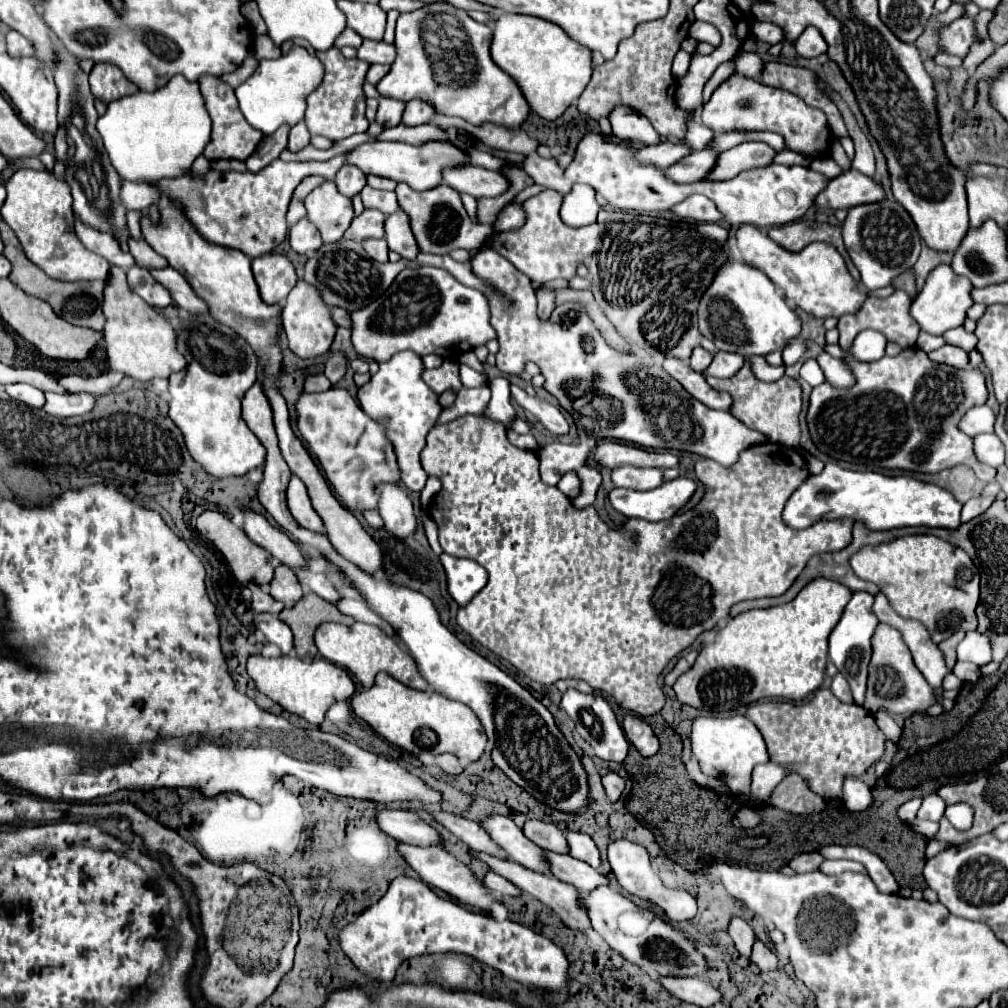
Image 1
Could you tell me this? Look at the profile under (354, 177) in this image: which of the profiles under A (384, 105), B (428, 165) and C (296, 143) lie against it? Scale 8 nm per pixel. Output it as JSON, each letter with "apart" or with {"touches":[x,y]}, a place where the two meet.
{"A":"apart","B":{"touches":[357,167]},"C":"apart"}

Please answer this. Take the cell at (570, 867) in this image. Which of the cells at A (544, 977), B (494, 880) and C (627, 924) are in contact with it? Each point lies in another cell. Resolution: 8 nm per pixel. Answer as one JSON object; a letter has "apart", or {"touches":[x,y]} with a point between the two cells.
{"A":"apart","B":"apart","C":{"touches":[595,888]}}

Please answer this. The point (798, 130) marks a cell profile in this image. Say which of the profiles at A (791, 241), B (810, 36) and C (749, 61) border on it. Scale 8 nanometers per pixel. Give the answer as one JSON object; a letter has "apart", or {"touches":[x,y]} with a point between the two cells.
{"A":"apart","B":"apart","C":{"touches":[745,75]}}

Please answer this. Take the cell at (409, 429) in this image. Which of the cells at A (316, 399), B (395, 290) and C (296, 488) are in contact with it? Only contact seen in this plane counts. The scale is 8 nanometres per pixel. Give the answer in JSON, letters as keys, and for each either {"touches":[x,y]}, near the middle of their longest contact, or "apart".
{"A":{"touches":[384,434]},"B":{"touches":[401,351]},"C":"apart"}

